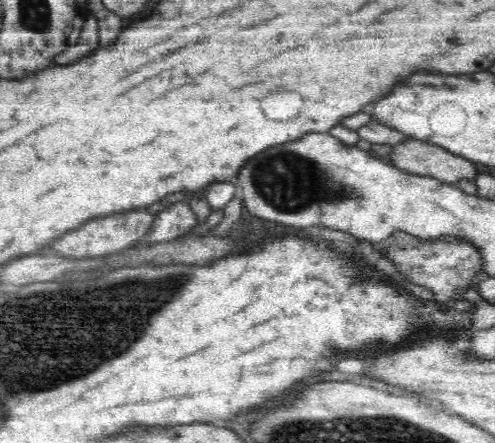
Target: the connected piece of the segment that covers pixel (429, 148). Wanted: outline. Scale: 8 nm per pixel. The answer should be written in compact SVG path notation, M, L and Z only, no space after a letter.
M417 139L392 146L387 160L401 171L430 176L449 185L474 182L479 174L471 160L452 154L444 147Z

